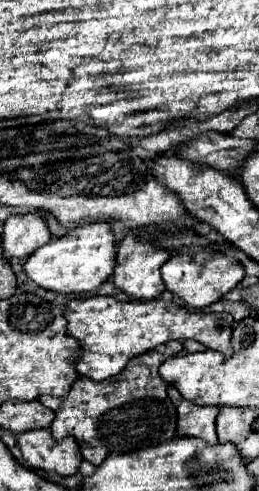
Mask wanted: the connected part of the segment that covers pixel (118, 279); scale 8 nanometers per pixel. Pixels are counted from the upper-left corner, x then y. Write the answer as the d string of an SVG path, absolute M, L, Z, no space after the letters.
M125 236L117 248L113 284L127 296L153 300L161 296L165 284L159 268L169 260L169 254L151 244L141 244L133 236Z

